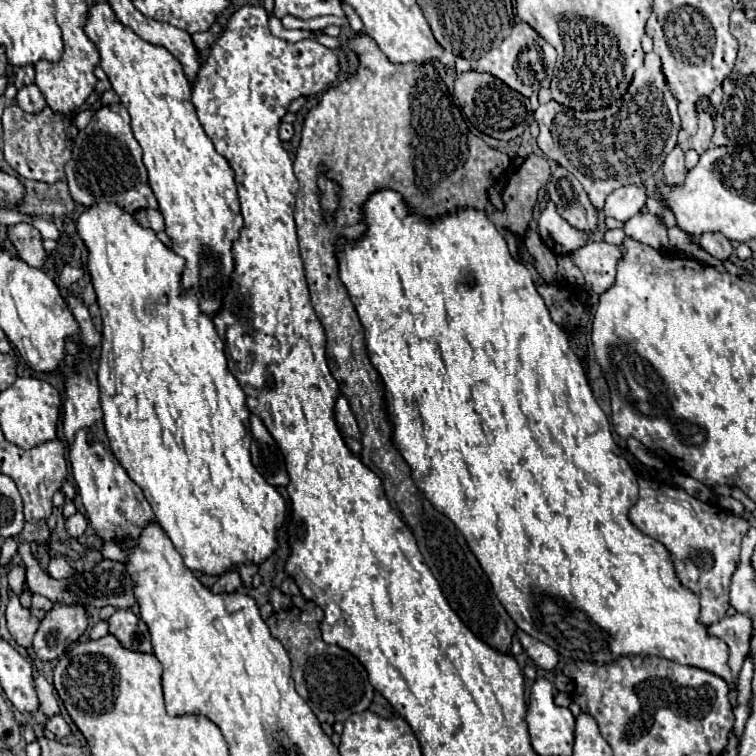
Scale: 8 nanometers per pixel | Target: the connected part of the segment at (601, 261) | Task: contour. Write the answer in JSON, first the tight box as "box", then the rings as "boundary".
{"box":[570,242,622,296],"boundary":[[[588,242],[586,246],[570,254],[572,262],[582,270],[586,284],[602,296],[616,282],[616,264],[622,260],[622,246],[600,242]]]}

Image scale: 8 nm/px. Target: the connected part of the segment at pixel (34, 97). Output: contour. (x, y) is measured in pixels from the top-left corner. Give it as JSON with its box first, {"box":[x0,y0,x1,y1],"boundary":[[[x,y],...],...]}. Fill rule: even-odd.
{"box":[16,84,46,114],"boundary":[[[30,84],[30,86],[24,86],[18,90],[18,96],[16,96],[16,104],[28,112],[28,114],[38,114],[46,108],[46,102],[44,102],[44,96],[42,92],[38,90],[36,84]]]}

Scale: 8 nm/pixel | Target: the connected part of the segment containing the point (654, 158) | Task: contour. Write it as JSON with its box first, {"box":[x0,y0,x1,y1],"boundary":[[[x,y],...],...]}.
{"box":[534,52,680,210],"boundary":[[[648,52],[644,58],[644,64],[634,72],[628,92],[616,102],[612,102],[610,106],[598,108],[598,110],[572,110],[556,100],[550,100],[548,104],[538,106],[534,116],[540,126],[538,146],[544,152],[544,156],[558,162],[568,172],[572,172],[582,182],[584,190],[588,192],[588,196],[592,198],[592,204],[598,210],[604,208],[606,196],[614,192],[616,188],[628,186],[628,184],[642,184],[650,176],[654,176],[662,168],[666,156],[676,148],[678,132],[680,132],[678,100],[666,82],[660,56],[654,52]]]}

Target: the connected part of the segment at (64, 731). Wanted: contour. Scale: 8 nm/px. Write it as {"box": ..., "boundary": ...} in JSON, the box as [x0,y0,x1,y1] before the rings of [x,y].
{"box":[45,715,71,739],"boundary":[[[61,715],[50,718],[46,722],[45,728],[50,732],[55,733],[57,739],[61,739],[71,734],[69,725]]]}

